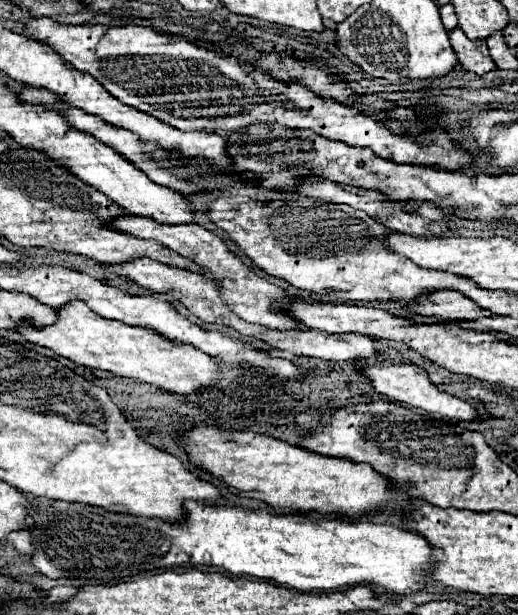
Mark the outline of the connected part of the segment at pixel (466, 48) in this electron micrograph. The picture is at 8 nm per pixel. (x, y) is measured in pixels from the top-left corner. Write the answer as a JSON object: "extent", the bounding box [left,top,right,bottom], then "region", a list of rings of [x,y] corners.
{"extent":[450,27,496,75],"region":[[[456,27],[456,29],[450,31],[450,41],[452,41],[452,47],[454,47],[456,55],[458,55],[458,61],[462,63],[462,67],[466,71],[474,71],[476,75],[484,75],[486,71],[496,69],[484,39],[472,41],[472,39],[468,39],[464,35],[464,31],[460,31]]]}

